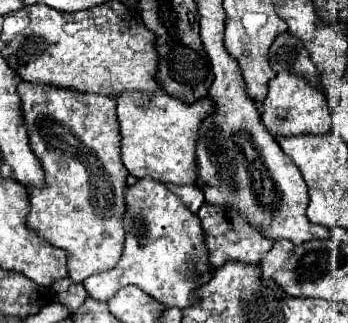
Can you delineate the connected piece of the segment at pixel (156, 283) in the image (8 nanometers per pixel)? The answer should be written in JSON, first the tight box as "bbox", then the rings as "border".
{"bbox":[84,179,214,307],"border":[[[138,179],[134,185],[126,189],[124,195],[126,213],[124,213],[124,253],[116,267],[96,273],[84,281],[84,287],[88,291],[88,297],[96,301],[108,301],[112,295],[116,295],[126,285],[136,285],[156,301],[166,303],[168,307],[188,307],[194,301],[192,291],[200,285],[204,285],[208,279],[214,277],[214,267],[208,263],[208,253],[204,251],[204,231],[200,227],[200,219],[194,217],[186,209],[186,205],[160,181],[154,179]]]}

